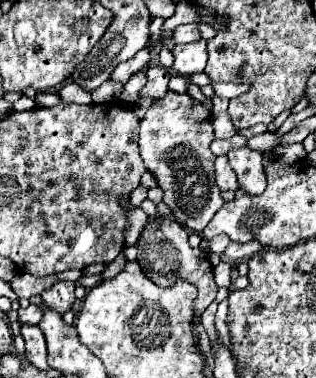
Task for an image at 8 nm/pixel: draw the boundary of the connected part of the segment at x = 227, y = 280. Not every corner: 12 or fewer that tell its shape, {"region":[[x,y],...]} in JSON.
{"region":[[224,260],[214,268],[218,286],[230,288],[230,266]]}

